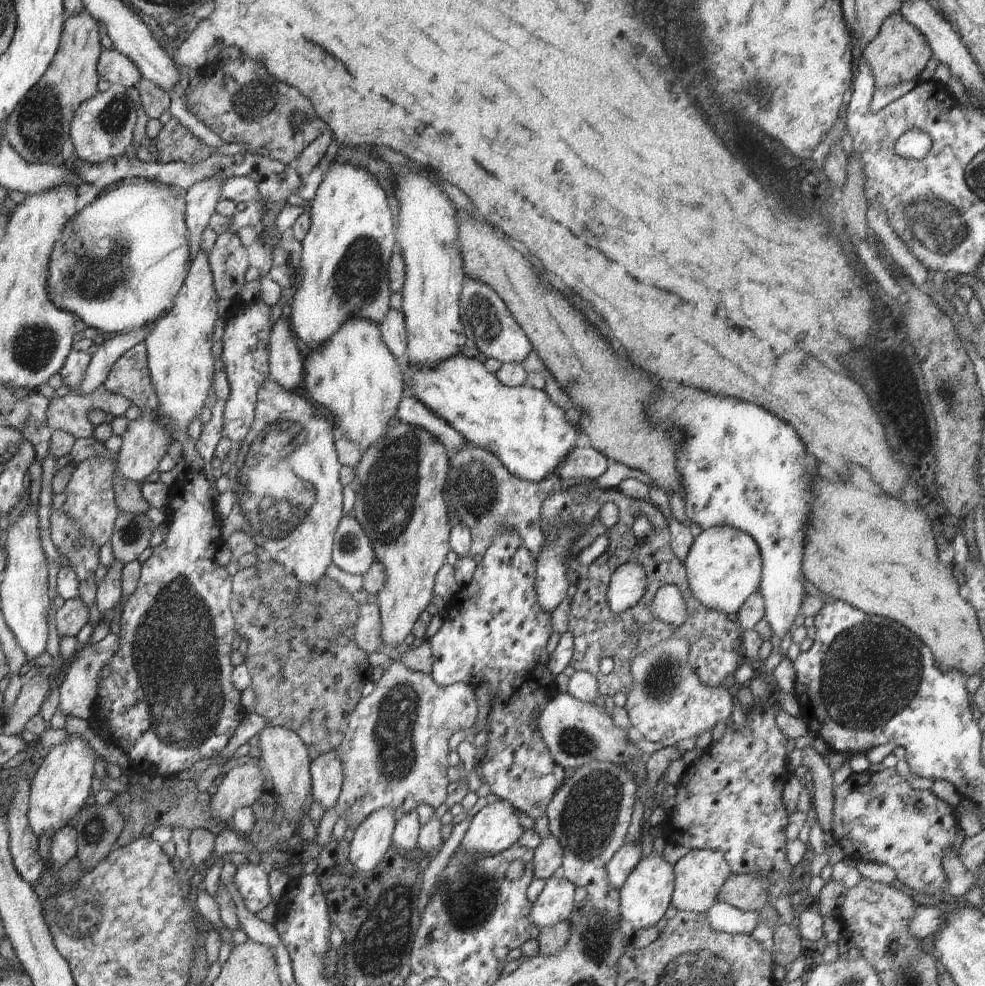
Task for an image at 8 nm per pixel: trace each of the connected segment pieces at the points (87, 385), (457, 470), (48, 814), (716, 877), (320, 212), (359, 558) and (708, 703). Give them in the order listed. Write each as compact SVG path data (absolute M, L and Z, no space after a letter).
M146 326L125 335L117 334L114 338L100 344L98 350L91 356L90 364L81 385L74 392L81 395L90 394L94 389L102 385L118 357L122 353L128 352L134 345L144 342L149 330L150 327Z
M467 442L453 457L450 457L444 490L448 504L454 507L461 522L471 530L471 545L469 546L471 554L464 557L483 555L491 542L500 534L500 529L510 529L519 534L524 546L534 558L537 558L545 542L541 525L541 506L549 496L562 490L560 478L556 473L549 473L540 481L526 481L508 472L500 459L490 451Z
M74 734L68 735L68 740L52 746L47 750L44 761L38 768L29 790L29 811L27 818L30 828L39 835L50 828L55 832L86 804L86 798L93 792L90 790L96 759L100 755L92 749L88 741Z
M714 849L691 850L681 857L673 867L675 870L675 887L671 904L678 911L690 911L691 913L706 913L717 902L717 896L722 885L732 874L724 855Z
M332 160L322 177L311 205L311 227L301 240L302 282L298 290L289 292L292 306L289 320L291 329L298 338L301 350L306 355L319 347L329 336L332 336L340 325L350 317L361 316L374 321L377 325L390 309L387 273L389 260L394 250L394 210L389 197L384 194L382 186L367 170L351 163Z
M350 515L342 516L334 533L331 562L344 572L351 575L362 576L375 562L374 549L368 535L364 532L360 523Z
M668 637L644 652L630 665L633 683L627 692L625 708L629 721L642 732L646 740L660 742L662 746L673 747L679 740L694 738L711 732L717 721L731 721L732 704L736 699L727 687L712 687L700 680L687 661L689 642L680 637Z

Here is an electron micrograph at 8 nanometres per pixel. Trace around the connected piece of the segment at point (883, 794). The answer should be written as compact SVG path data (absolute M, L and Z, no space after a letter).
M894 767L880 772L865 770L852 773L842 784L833 789L832 814L831 832L846 856L857 862L887 864L895 870L897 884L910 893L938 893L939 896L945 889L947 878L943 872L941 858L943 852L952 847L960 826L956 821L954 808L934 796L931 789L912 789L907 780L898 775Z

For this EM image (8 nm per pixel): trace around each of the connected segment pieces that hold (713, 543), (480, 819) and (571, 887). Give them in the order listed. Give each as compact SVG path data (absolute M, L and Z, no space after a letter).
M728 525L710 527L704 529L694 538L690 552L683 560L688 584L692 594L697 601L700 601L706 608L722 611L726 616L735 617L738 609L744 601L753 593L759 590L761 579L761 554L755 540L746 532Z
M498 799L472 817L460 848L466 852L495 855L518 843L524 831L513 806L507 800Z
M558 870L550 878L545 879L545 885L532 905L530 920L540 929L551 927L556 923L567 921L570 913L579 907L574 901L575 884L572 884Z

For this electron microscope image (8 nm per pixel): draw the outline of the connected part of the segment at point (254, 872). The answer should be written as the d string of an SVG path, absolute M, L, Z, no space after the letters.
M261 863L238 865L233 882L244 901L244 906L247 906L250 912L255 914L272 902L269 874Z

